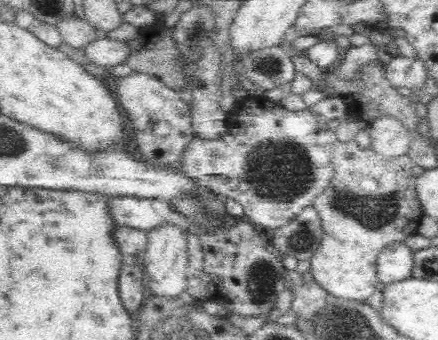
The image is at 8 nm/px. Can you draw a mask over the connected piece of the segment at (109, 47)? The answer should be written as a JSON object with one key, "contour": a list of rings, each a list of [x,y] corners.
{"contour":[[[96,37],[85,42],[79,50],[83,51],[89,63],[110,68],[125,63],[130,49],[124,41]]]}

